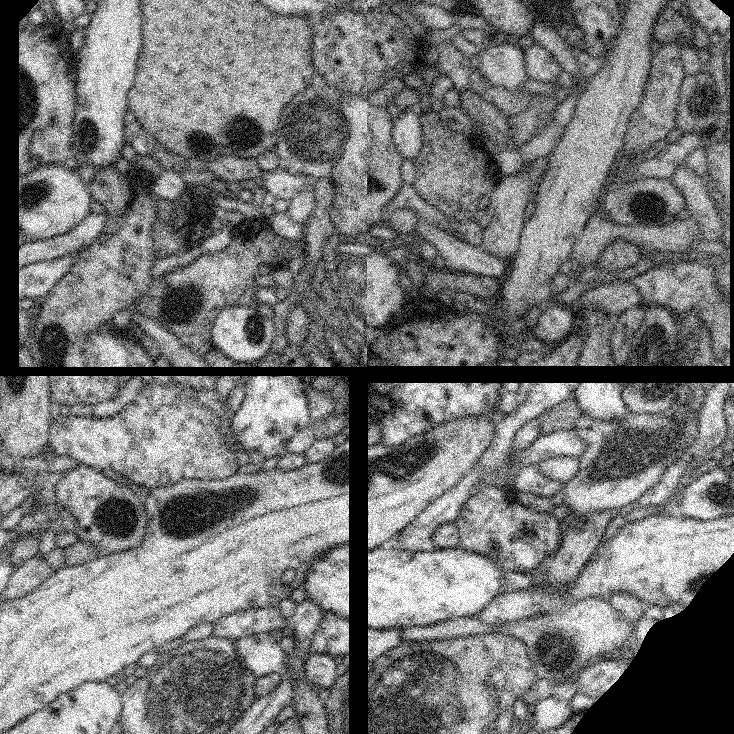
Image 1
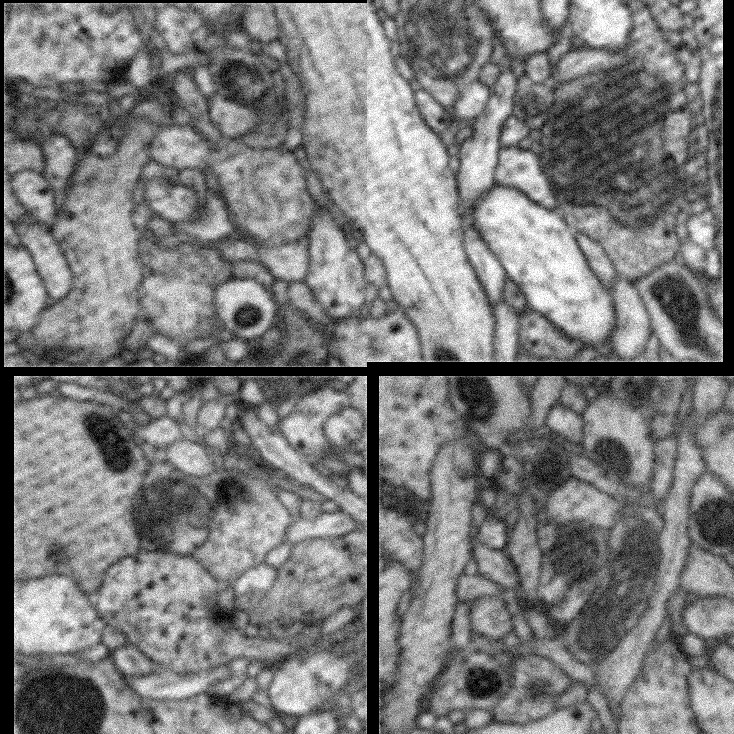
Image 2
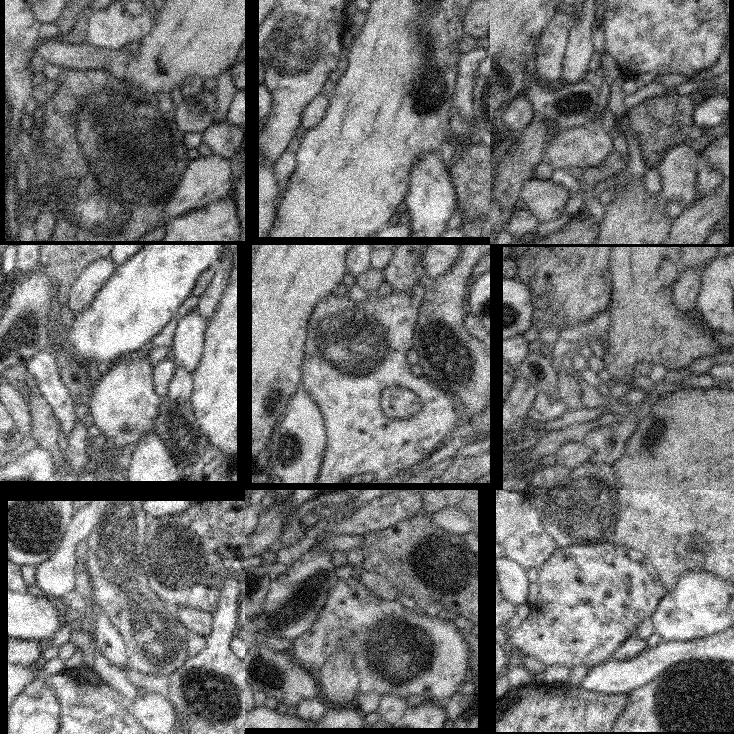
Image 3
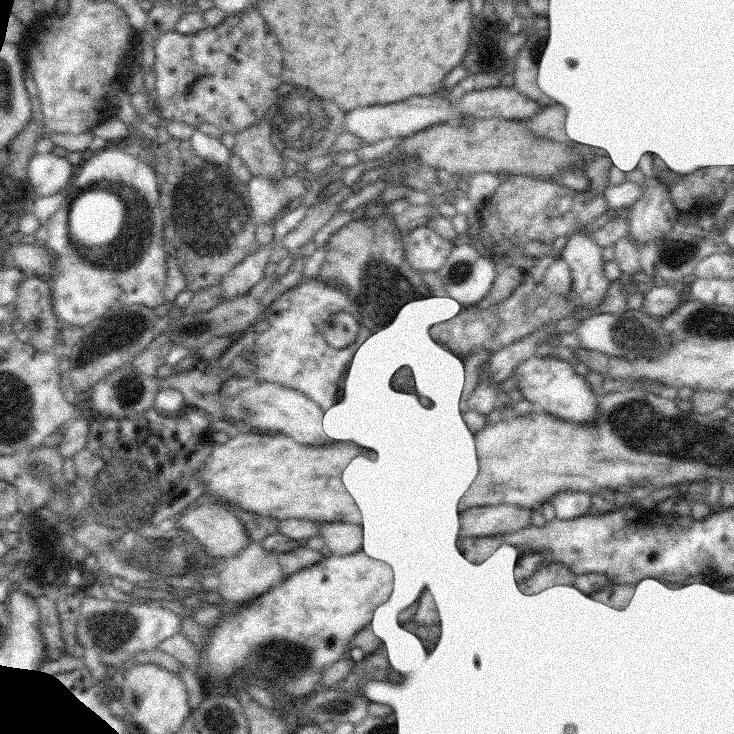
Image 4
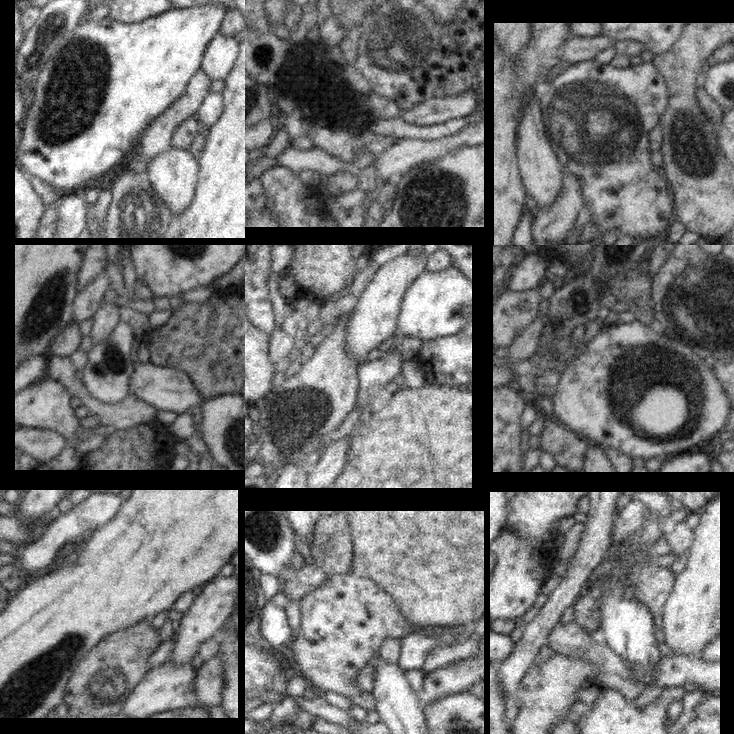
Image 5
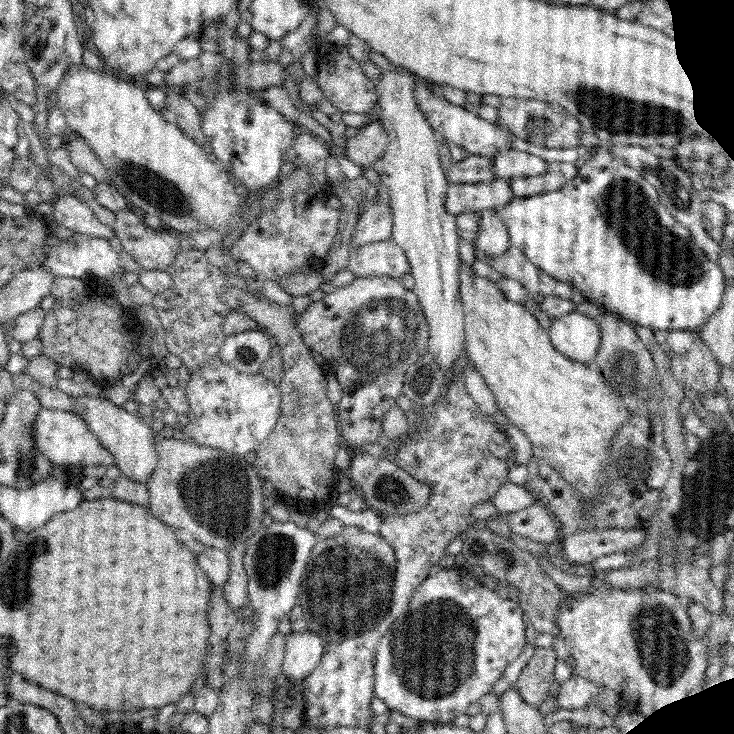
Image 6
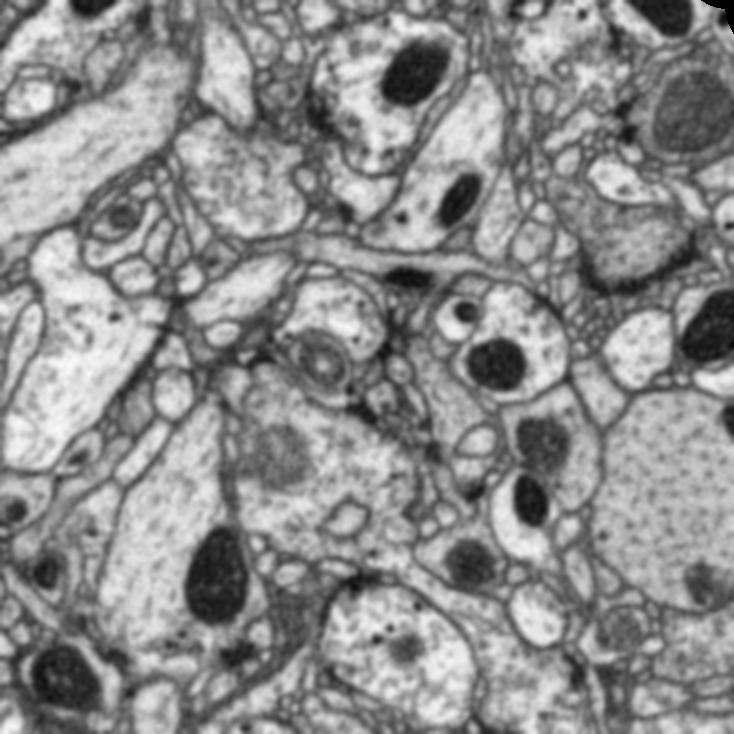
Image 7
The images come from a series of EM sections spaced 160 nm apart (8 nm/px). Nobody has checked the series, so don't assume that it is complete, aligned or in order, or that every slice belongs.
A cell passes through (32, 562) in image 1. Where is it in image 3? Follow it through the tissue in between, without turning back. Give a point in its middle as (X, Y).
(477, 23)

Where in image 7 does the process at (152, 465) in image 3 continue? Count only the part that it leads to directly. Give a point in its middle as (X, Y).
(173, 395)

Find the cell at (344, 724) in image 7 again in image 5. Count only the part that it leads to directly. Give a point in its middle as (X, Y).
(568, 448)

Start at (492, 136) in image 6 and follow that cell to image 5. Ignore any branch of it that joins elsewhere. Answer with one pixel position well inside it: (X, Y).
(213, 605)

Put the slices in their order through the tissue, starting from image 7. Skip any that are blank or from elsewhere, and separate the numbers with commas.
7, 6, 5, 4, 3, 2, 1

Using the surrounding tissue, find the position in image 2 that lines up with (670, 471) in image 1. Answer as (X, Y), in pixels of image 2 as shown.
(665, 505)

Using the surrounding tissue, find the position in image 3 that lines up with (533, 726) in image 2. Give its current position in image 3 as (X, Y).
(219, 729)

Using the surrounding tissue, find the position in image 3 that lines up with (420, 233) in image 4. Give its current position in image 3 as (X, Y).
(525, 365)

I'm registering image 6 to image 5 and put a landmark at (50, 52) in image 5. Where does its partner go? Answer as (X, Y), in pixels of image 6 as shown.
(651, 186)

